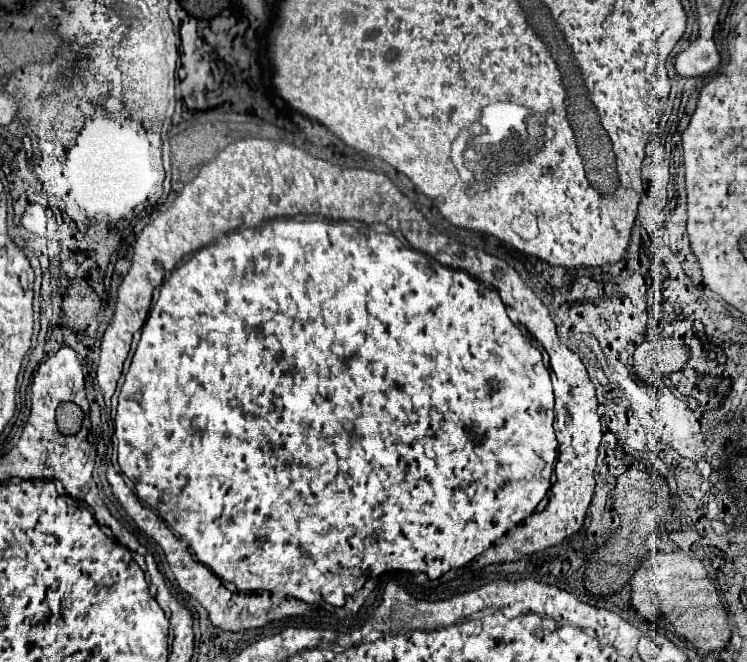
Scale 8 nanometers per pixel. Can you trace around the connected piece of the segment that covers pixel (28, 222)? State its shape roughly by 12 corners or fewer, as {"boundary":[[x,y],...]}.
{"boundary":[[29,204],[21,224],[25,230],[45,234],[45,210]]}

